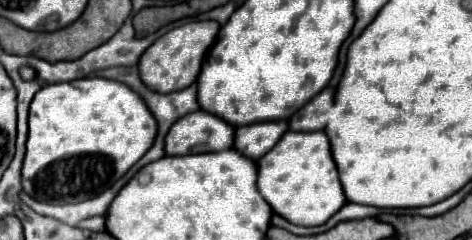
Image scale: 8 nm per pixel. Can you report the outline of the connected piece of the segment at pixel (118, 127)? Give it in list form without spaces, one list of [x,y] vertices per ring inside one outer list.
[[[94,76],[44,86],[30,104],[22,190],[46,204],[90,200],[122,178],[146,154],[154,138],[154,116],[126,84]]]

